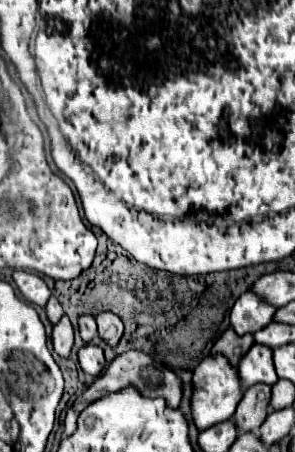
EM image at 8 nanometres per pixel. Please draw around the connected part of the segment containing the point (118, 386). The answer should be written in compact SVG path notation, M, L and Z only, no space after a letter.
M128 350L128 352L120 354L120 356L116 356L116 358L112 360L112 364L104 370L104 374L100 374L100 376L94 380L94 384L80 396L80 398L86 398L86 400L84 400L84 402L78 402L74 408L68 410L68 414L66 414L66 434L68 434L68 436L74 434L78 410L82 410L90 400L98 400L98 398L102 398L104 394L118 392L118 390L122 390L122 388L126 388L126 386L136 386L138 392L140 392L142 396L148 396L148 398L158 398L158 396L160 396L160 398L164 398L166 404L172 406L172 408L178 408L180 398L182 398L182 384L180 384L180 378L178 378L172 370L168 370L168 368L162 366L162 364L156 364L150 354L136 352L136 350Z

